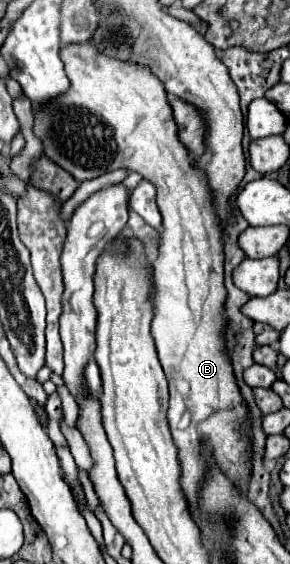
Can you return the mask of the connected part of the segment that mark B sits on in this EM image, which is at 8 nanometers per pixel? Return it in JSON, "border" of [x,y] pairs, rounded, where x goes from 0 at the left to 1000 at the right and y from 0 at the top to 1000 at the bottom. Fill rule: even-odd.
{"border":[[[310,74],[248,78],[207,85],[207,103],[228,117],[228,135],[241,142],[241,156],[145,184],[117,195],[117,238],[145,248],[152,277],[241,305],[269,323],[338,316],[366,305],[441,298],[455,305],[490,309],[538,330],[545,340],[545,369],[559,379],[566,411],[552,415],[552,450],[531,465],[531,500],[545,521],[531,528],[531,564],[524,564],[524,599],[538,606],[552,645],[572,660],[586,681],[586,762],[600,787],[614,791],[621,826],[628,826],[628,869],[648,883],[655,908],[676,904],[683,862],[703,848],[710,819],[690,812],[690,787],[724,787],[752,826],[800,848],[828,869],[848,872],[841,848],[862,840],[848,819],[848,798],[834,770],[834,748],[848,734],[848,720],[821,681],[807,674],[793,635],[772,621],[772,447],[766,447],[766,408],[731,369],[731,340],[717,333],[717,319],[703,305],[669,298],[669,287],[648,280],[648,266],[614,248],[614,227],[593,209],[593,195],[572,174],[572,160],[559,145],[510,124],[497,113],[455,113],[407,103],[372,103],[372,96],[345,96],[331,82]]]}

